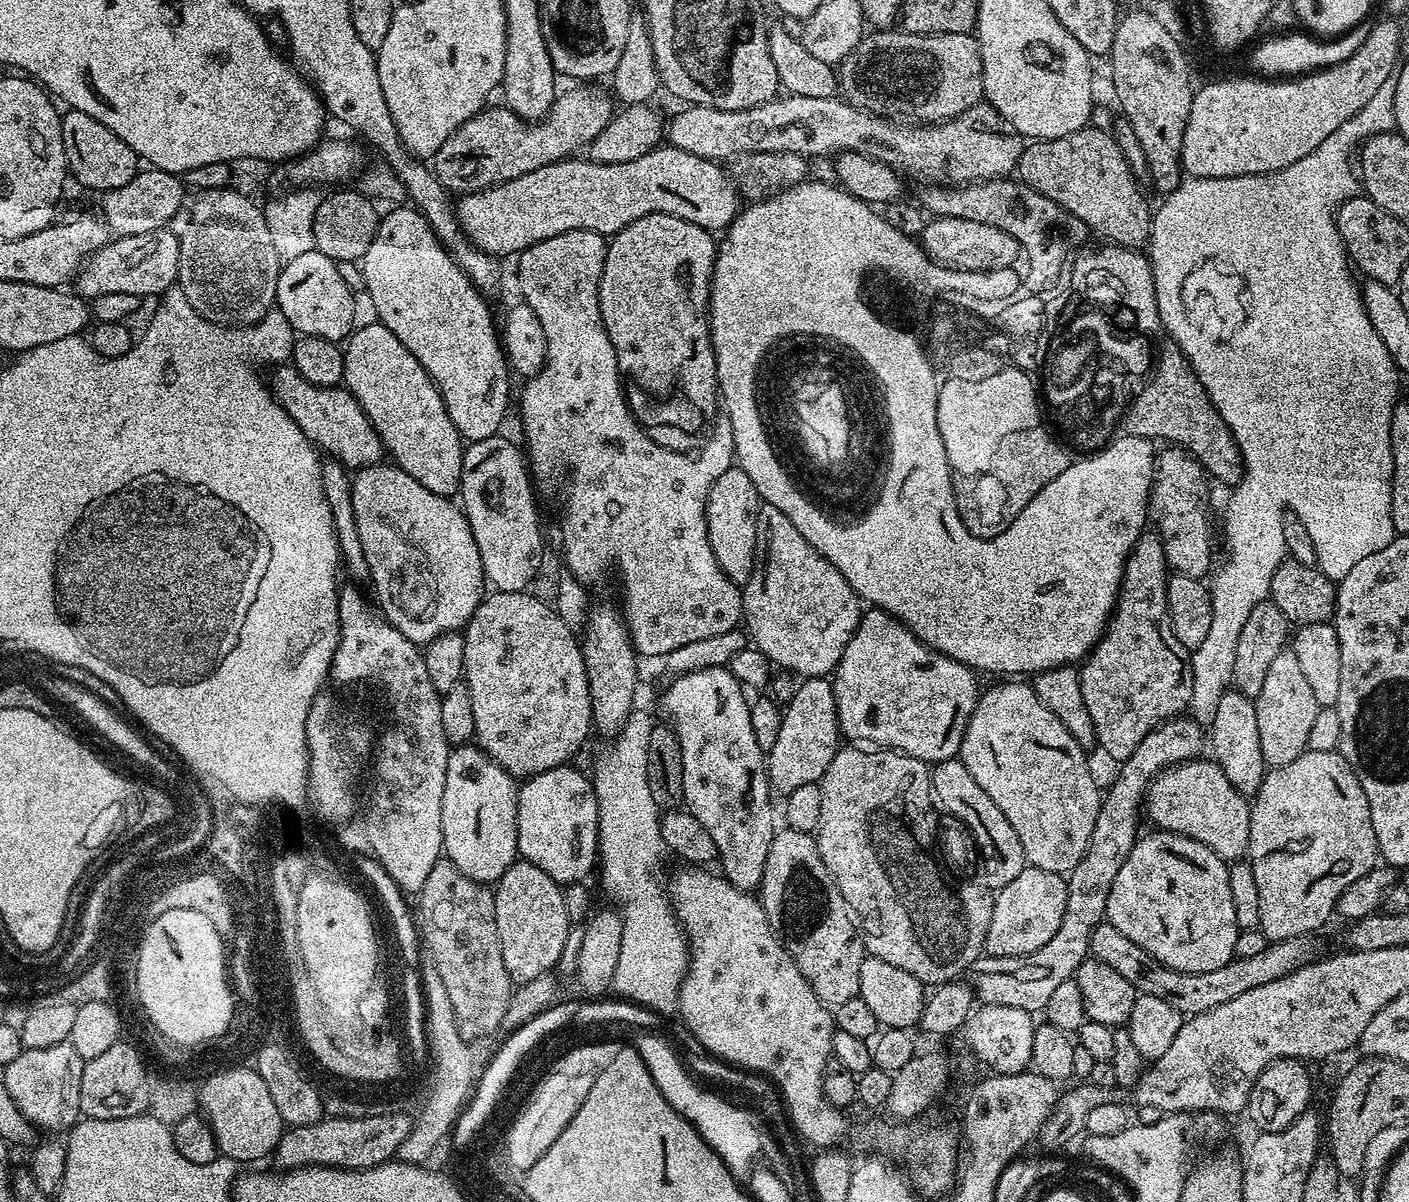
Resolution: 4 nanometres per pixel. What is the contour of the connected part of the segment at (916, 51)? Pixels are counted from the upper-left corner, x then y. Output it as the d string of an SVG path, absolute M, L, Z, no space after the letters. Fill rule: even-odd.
M876 30L865 35L860 45L838 68L838 92L843 99L885 118L907 118L922 124L953 120L970 106L984 100L984 75L980 42L972 34L918 34L903 30Z

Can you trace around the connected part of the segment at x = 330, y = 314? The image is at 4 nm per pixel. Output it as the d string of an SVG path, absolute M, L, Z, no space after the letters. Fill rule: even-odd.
M315 250L302 254L298 258L287 261L281 267L280 277L276 283L275 307L286 317L293 333L300 336L317 336L327 340L343 341L353 331L354 302L353 291L349 288L345 273L340 273L341 265L337 261L326 258L326 254Z

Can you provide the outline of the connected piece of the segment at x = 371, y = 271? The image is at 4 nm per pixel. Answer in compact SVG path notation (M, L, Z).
M412 206L388 211L362 261L364 290L374 298L378 321L422 362L465 441L497 435L508 412L510 369L487 299L440 245L420 211Z

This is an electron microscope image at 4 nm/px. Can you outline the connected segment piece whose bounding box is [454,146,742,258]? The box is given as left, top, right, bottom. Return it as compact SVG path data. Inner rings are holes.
M657 146L651 148L646 154L642 154L642 158L634 158L634 162L614 162L613 164L603 164L597 160L587 158L565 158L553 163L542 166L538 170L530 170L530 174L522 174L518 178L508 180L505 184L497 184L491 188L482 188L478 192L465 192L455 201L456 217L462 226L462 230L472 239L472 244L478 246L486 254L497 258L505 258L504 256L515 257L521 252L525 252L531 244L542 242L546 238L554 238L554 234L566 234L570 230L590 230L597 232L600 236L611 238L616 233L622 231L626 226L630 226L630 222L638 222L638 218L646 218L646 214L670 214L674 218L682 218L686 222L694 222L698 226L709 230L727 229L735 216L739 216L742 211L742 197L729 173L724 172L719 163L715 160L707 160L698 154L690 154L681 148L671 146Z

